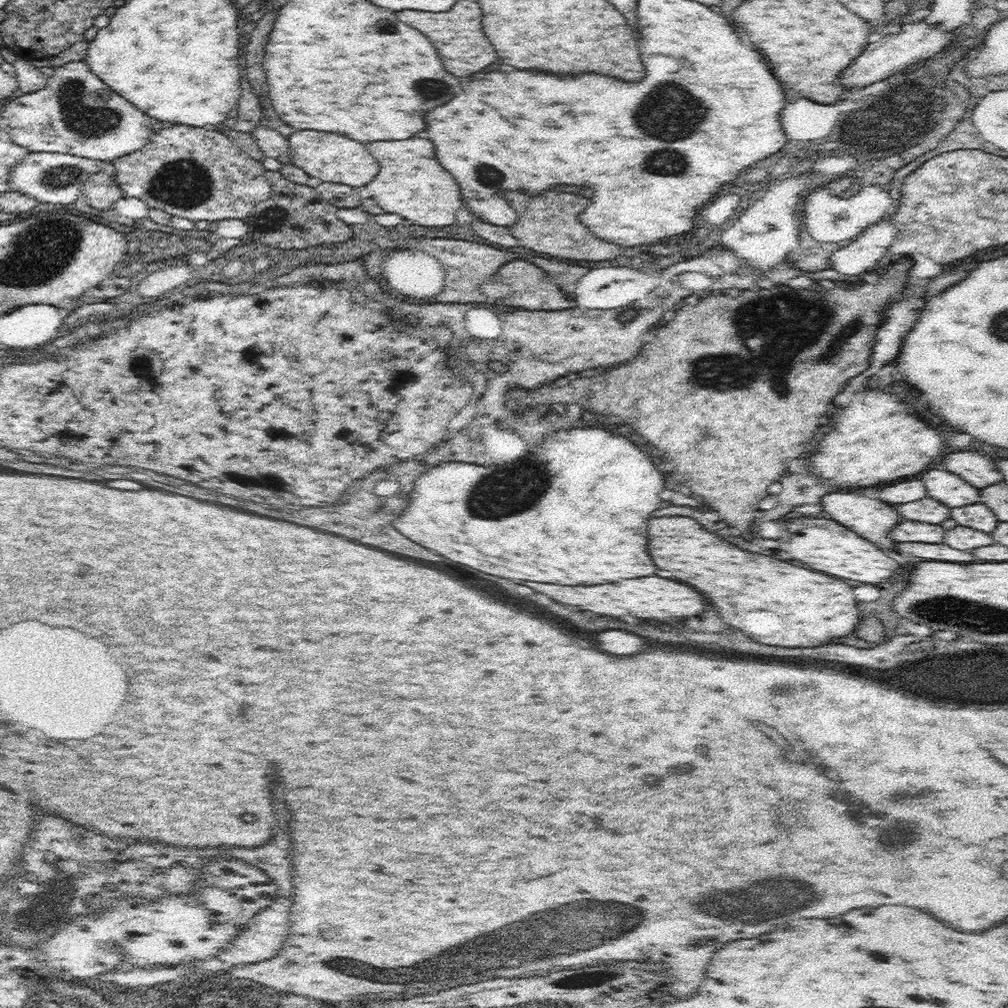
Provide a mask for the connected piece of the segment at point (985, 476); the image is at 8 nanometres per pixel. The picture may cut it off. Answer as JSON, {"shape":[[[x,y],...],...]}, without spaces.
{"shape":[[[952,452],[944,458],[944,466],[948,472],[958,474],[968,480],[976,488],[984,488],[1002,480],[1002,474],[996,470],[994,460],[978,454],[978,452]]]}

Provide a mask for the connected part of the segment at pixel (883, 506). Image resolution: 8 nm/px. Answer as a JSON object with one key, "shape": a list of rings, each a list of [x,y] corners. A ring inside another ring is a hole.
{"shape":[[[832,492],[822,497],[822,508],[824,512],[836,522],[840,522],[842,526],[852,529],[856,534],[862,538],[868,538],[872,544],[880,546],[880,548],[896,548],[893,540],[888,538],[888,534],[902,518],[896,512],[894,506],[882,502],[882,500],[872,500],[866,498],[862,494],[854,494],[854,492]]]}

